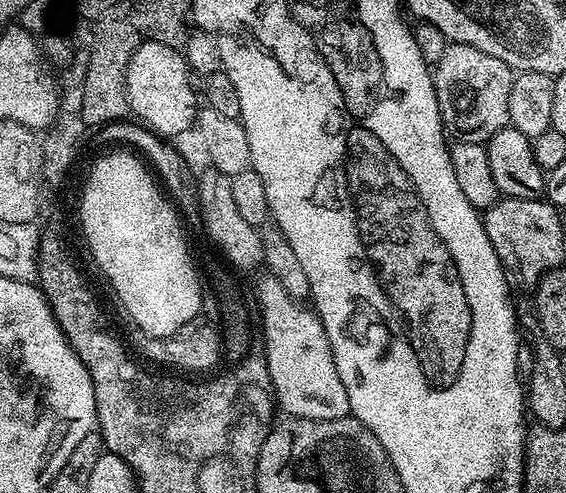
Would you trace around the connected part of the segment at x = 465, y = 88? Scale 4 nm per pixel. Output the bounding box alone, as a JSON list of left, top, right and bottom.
[433,43,513,145]

